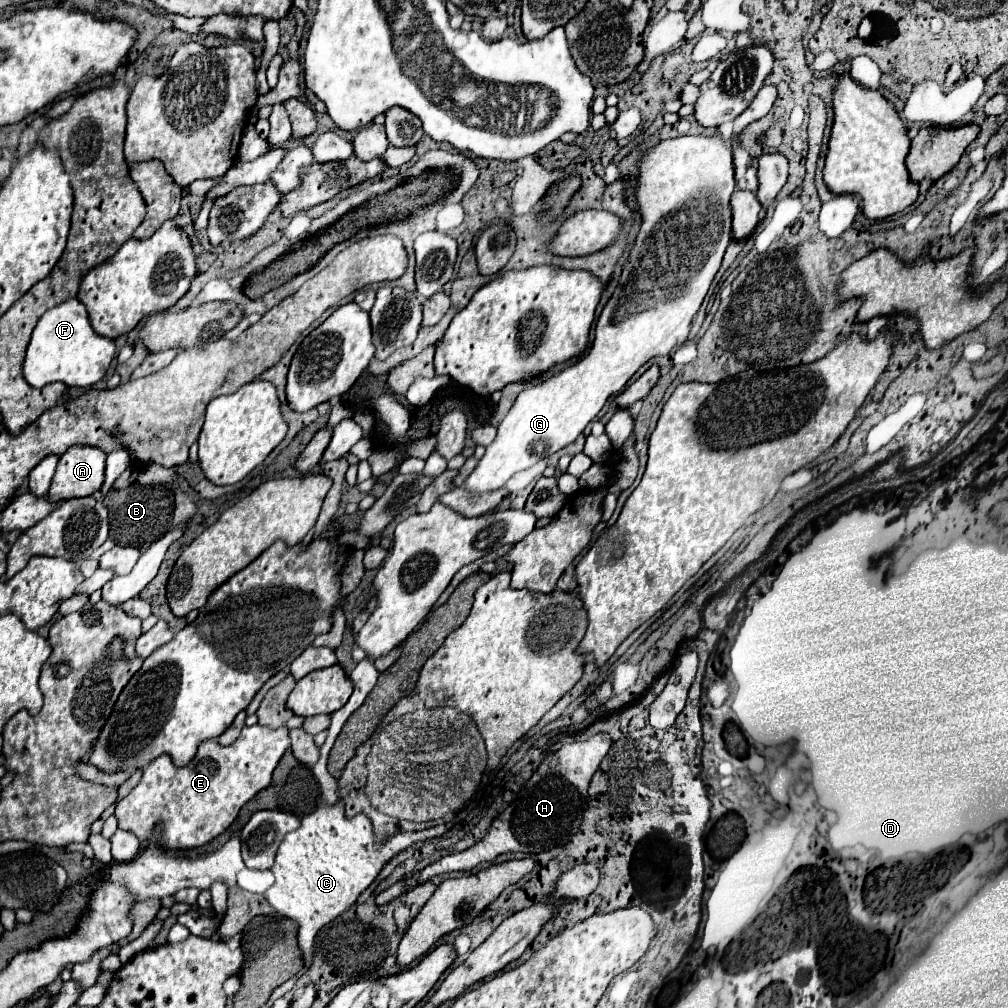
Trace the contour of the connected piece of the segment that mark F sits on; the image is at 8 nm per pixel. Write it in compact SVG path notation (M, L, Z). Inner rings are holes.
M70 298L60 306L50 308L38 320L24 360L24 378L30 386L42 388L50 382L64 382L66 386L92 388L104 378L112 358L116 354L114 342L94 332L88 312L78 298Z

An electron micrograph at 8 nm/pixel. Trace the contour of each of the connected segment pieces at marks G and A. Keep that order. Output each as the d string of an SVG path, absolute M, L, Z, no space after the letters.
M678 136L662 140L640 160L640 178L636 198L642 210L642 226L630 258L622 270L620 284L608 304L604 306L598 324L596 338L588 354L576 364L564 368L550 380L530 386L516 398L514 406L498 426L498 434L472 474L464 480L464 490L472 496L494 492L502 488L512 474L534 466L538 460L548 458L560 448L568 446L578 438L588 422L596 418L606 400L612 394L624 390L626 382L634 372L644 366L650 358L668 356L672 348L682 346L690 332L690 322L698 312L706 292L720 268L724 250L732 240L730 234L730 196L736 188L732 150L730 144L720 136Z
M94 446L68 448L56 466L48 496L52 502L82 498L96 492L104 482L106 454Z

